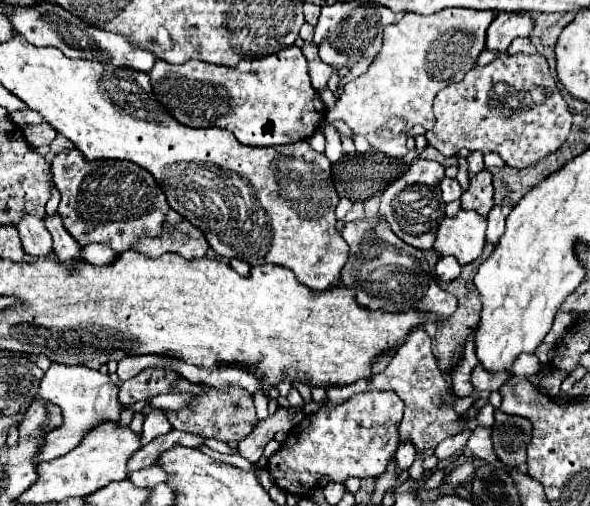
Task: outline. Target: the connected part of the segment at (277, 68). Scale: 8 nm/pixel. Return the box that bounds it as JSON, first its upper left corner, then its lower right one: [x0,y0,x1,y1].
[149,46,325,146]

